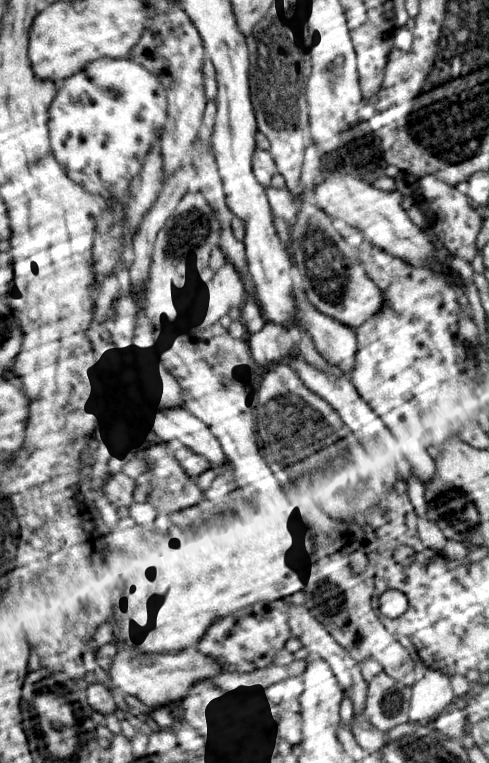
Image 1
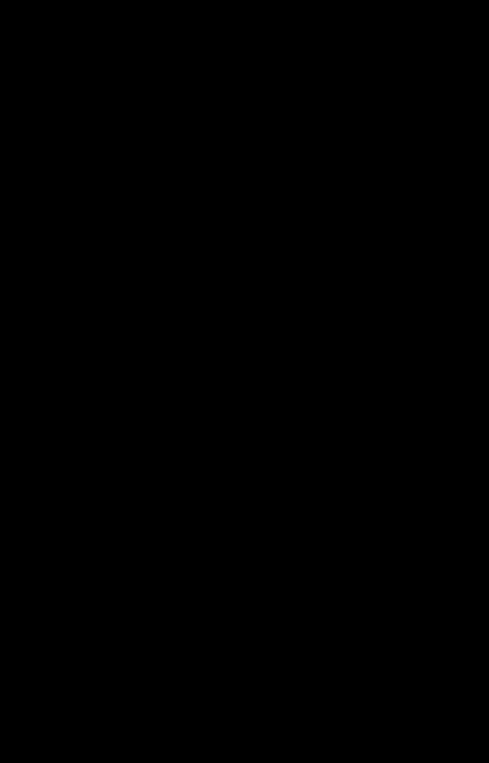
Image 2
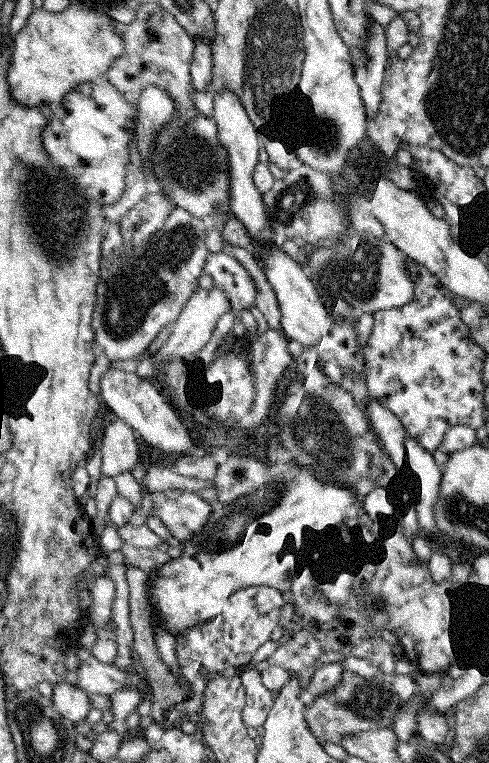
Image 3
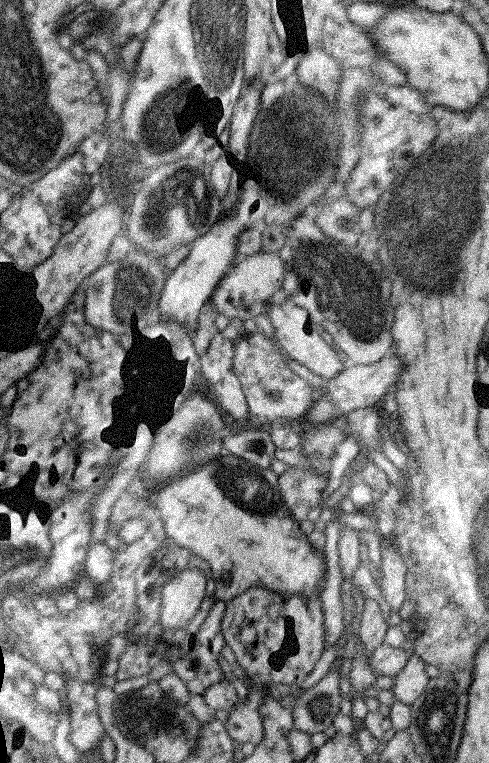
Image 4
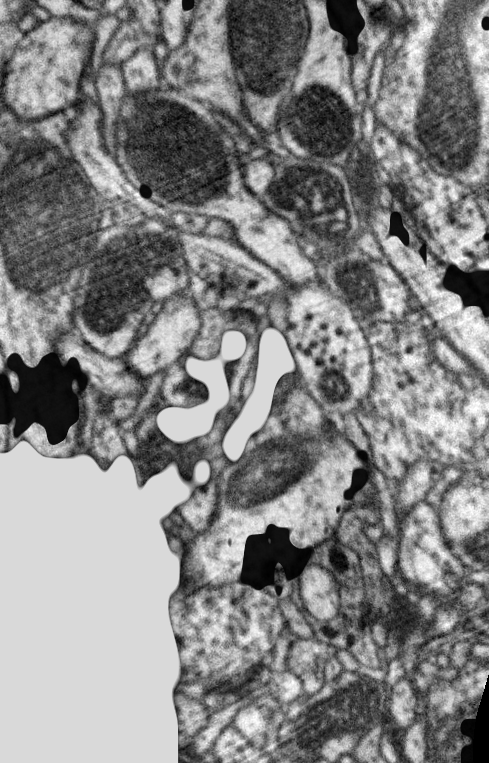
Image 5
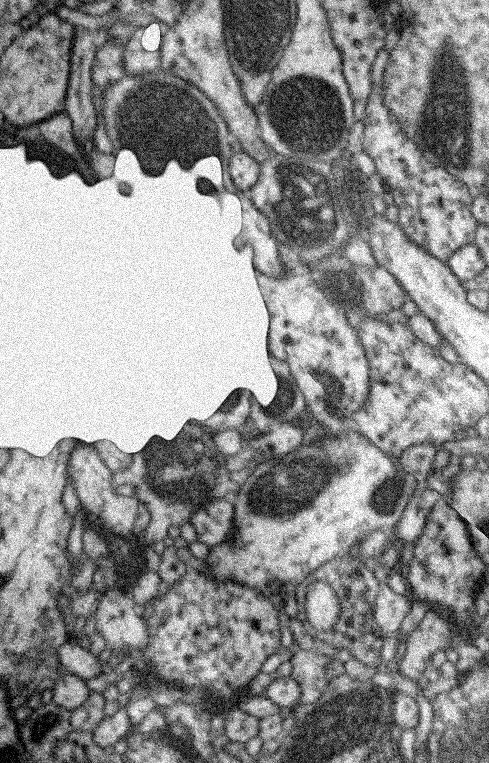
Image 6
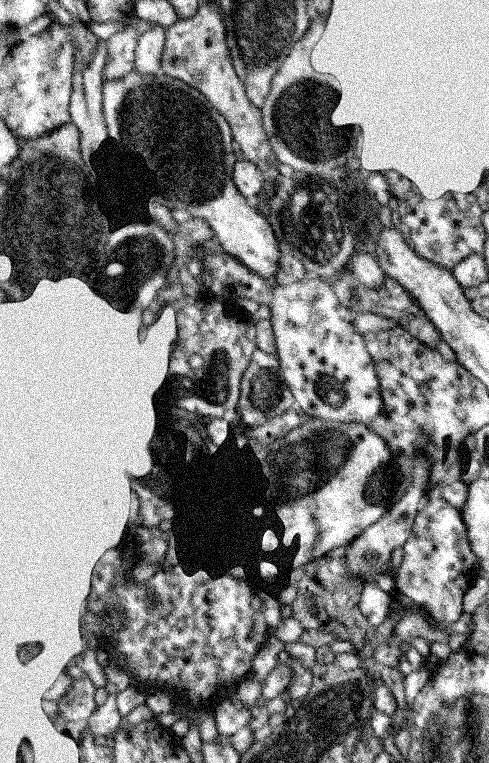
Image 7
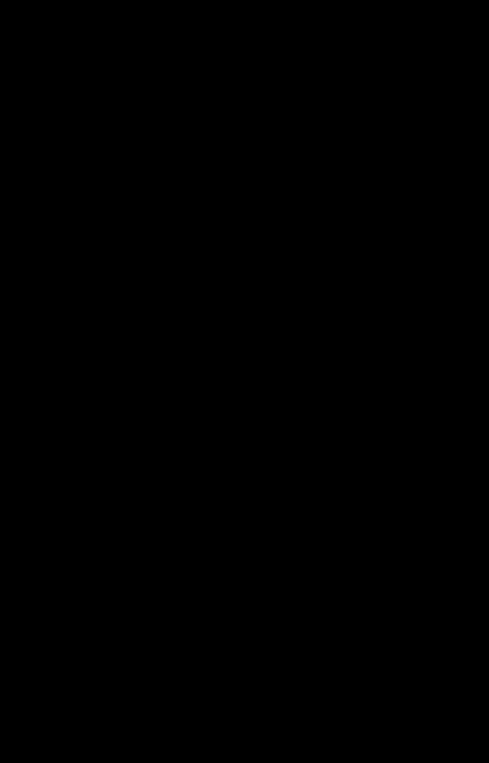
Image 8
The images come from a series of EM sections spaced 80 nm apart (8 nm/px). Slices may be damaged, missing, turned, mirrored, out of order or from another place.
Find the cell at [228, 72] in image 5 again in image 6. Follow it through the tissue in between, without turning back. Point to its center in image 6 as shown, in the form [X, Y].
[196, 50]

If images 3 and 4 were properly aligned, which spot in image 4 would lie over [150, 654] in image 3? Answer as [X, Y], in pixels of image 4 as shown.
[337, 640]

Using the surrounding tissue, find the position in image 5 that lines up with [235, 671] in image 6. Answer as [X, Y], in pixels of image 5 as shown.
[233, 665]

